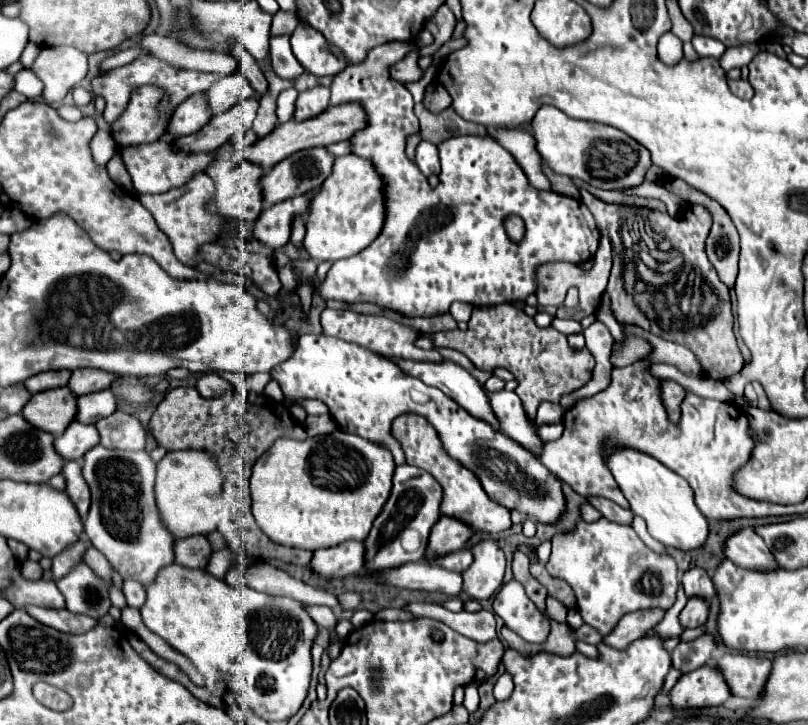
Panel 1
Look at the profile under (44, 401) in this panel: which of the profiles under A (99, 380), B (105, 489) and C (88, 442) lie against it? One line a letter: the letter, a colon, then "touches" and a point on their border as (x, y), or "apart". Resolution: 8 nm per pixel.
A: touches (72, 391)
B: apart
C: touches (65, 429)

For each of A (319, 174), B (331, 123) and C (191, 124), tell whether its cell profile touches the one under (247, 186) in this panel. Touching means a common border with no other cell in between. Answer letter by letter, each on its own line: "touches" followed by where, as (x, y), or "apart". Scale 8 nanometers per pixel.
A: touches (262, 186)
B: touches (258, 165)
C: apart

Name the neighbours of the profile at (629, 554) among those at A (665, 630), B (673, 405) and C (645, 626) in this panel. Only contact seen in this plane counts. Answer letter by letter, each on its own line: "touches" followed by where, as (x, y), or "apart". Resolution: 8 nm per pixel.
A: touches (675, 598)
B: apart
C: touches (633, 611)

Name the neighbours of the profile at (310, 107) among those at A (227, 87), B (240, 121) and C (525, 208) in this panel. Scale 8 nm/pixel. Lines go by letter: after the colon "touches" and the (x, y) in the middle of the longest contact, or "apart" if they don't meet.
A: apart
B: apart
C: touches (330, 96)

